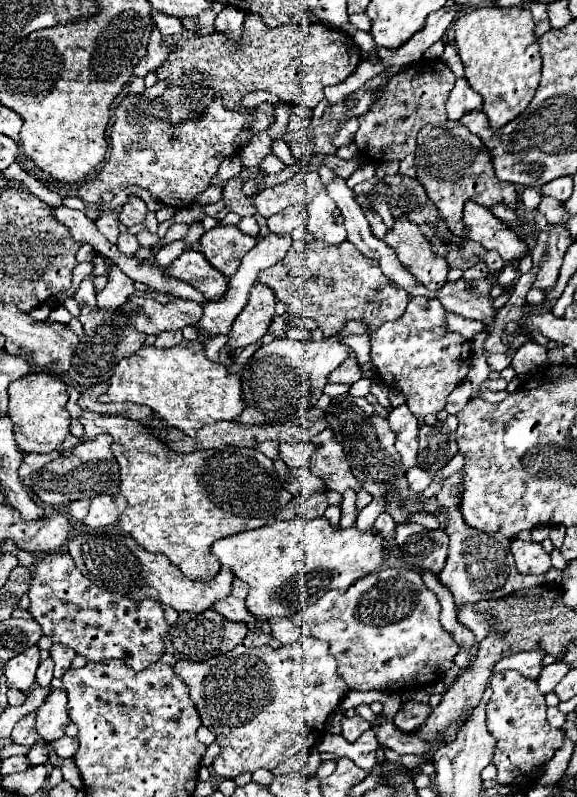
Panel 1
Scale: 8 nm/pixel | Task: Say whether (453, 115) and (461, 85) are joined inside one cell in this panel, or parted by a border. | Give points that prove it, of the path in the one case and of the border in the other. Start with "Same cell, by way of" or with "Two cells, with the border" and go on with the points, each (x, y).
Same cell, by way of (454, 100)

